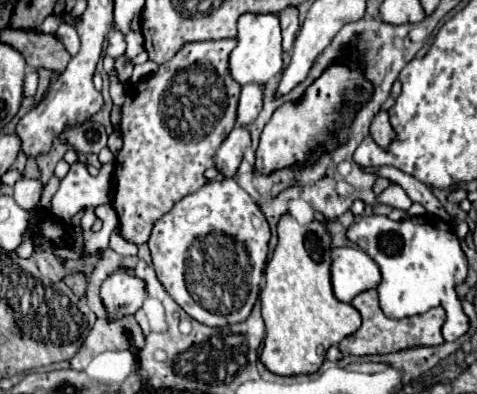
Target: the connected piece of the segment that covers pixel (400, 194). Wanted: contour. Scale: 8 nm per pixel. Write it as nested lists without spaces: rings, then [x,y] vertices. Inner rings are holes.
[[[390,185],[384,193],[378,195],[378,201],[386,203],[386,205],[392,205],[396,209],[404,209],[404,211],[408,211],[412,207],[410,197],[404,193],[404,189],[400,185]]]

